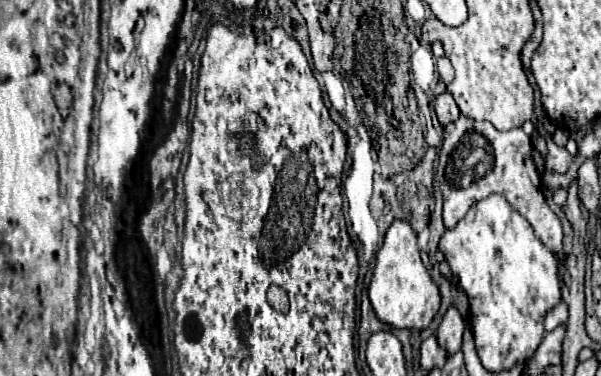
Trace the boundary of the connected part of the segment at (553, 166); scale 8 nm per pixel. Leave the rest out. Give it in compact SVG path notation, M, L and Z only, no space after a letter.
M548 136L548 156L546 156L546 170L554 170L558 174L566 174L566 170L572 164L572 156L568 154L566 148L560 148L552 142L552 138Z

